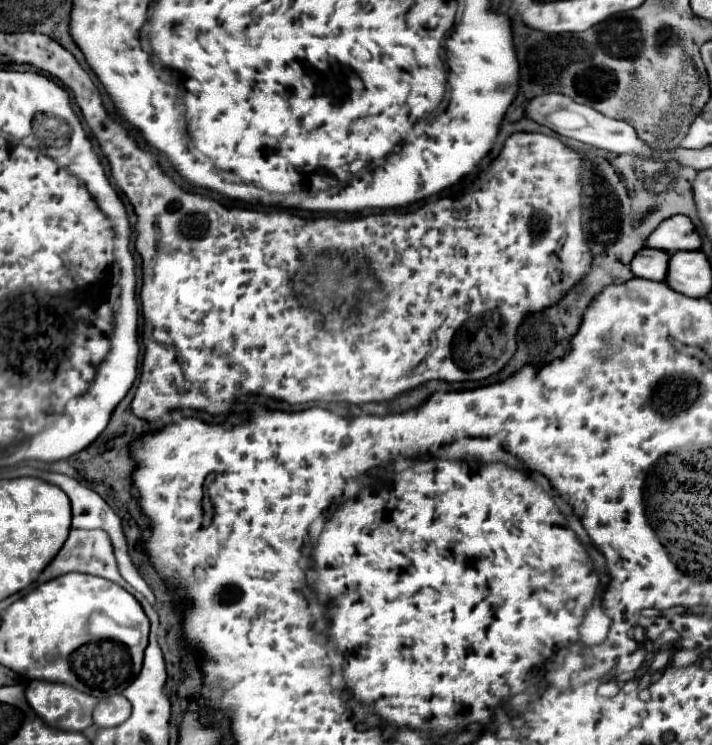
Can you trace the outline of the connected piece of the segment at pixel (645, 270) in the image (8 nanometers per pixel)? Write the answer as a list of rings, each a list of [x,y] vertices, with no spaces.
[[[644,248],[636,252],[630,268],[634,276],[646,278],[646,280],[664,280],[668,270],[668,258],[670,258],[668,252],[662,252],[656,248]]]

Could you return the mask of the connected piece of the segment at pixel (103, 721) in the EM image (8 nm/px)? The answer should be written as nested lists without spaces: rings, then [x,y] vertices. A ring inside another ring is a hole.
[[[114,694],[110,698],[100,698],[92,716],[94,716],[94,724],[98,728],[118,726],[130,716],[130,702],[122,694]]]

